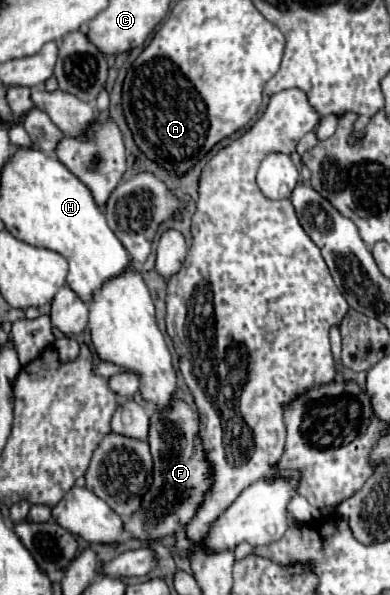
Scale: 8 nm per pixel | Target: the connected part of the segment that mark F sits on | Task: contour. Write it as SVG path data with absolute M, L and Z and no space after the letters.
M177 398L169 410L155 410L151 414L147 442L153 454L153 486L143 496L141 508L125 522L125 530L139 540L151 542L171 536L177 528L189 522L189 516L193 516L197 508L197 500L201 500L201 496L205 496L205 488L209 488L209 480L205 480L209 464L205 464L205 454L201 448L197 412Z

